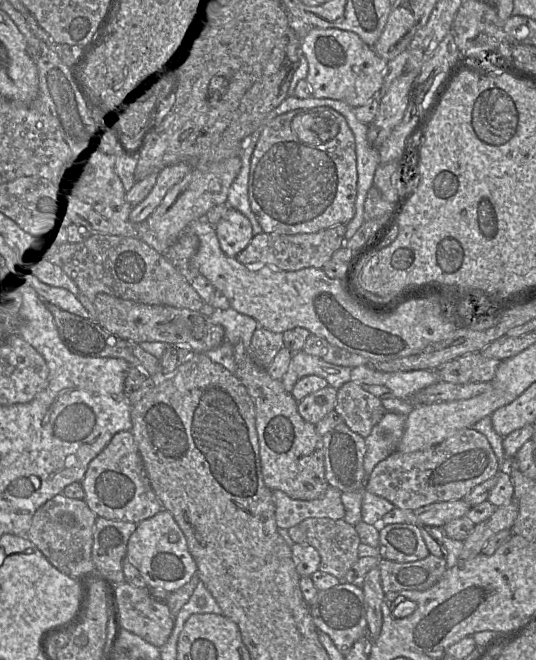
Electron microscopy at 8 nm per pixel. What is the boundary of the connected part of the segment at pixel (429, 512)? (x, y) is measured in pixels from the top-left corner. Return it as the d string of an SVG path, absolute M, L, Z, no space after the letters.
M464 500L435 502L414 510L419 523L441 527L453 519L464 517L471 506Z

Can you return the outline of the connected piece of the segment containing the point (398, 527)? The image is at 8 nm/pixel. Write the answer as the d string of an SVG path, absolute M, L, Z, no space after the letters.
M388 524L380 530L379 535L380 558L408 563L422 560L430 554L417 525Z

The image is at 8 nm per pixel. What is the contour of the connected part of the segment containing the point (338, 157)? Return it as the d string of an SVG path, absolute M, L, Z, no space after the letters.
M295 109L271 121L262 131L254 149L249 173L248 196L250 207L264 233L314 233L336 225L346 225L355 215L358 172L354 134L345 117L332 109L339 126L338 133L323 144L306 144L292 131L291 123L298 114L309 109Z

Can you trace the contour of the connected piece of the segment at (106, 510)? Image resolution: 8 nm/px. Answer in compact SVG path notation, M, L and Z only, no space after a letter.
M121 431L113 436L107 446L91 460L80 484L84 490L84 501L98 517L138 524L162 509L131 431Z

